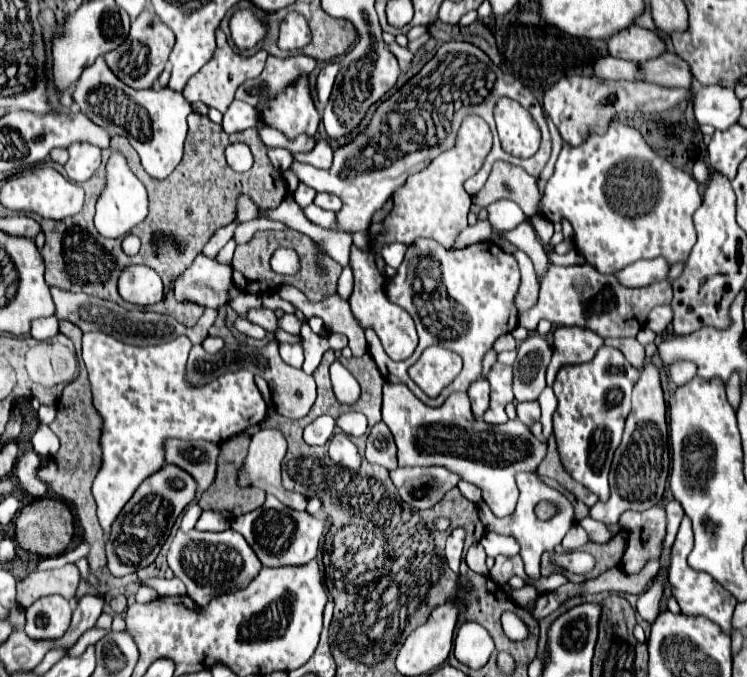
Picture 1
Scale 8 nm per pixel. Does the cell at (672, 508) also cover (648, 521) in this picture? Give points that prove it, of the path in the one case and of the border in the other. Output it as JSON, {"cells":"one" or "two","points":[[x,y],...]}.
{"cells":"two","points":[[663,504],[664,509],[666,510],[667,517],[667,529],[663,543],[663,551]]}

